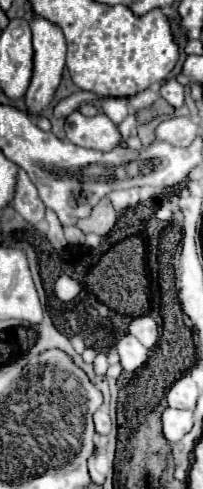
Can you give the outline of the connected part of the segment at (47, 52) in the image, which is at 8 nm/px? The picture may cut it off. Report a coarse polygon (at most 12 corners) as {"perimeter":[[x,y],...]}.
{"perimeter":[[34,16],[28,114],[48,110],[60,86],[62,30]]}

